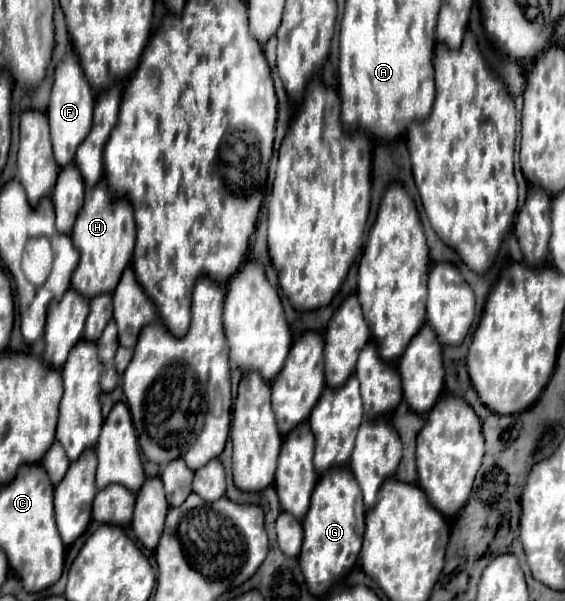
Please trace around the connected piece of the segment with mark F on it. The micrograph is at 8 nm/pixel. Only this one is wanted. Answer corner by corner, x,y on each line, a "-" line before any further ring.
69,50
65,60
55,70
53,92
51,92
49,110
47,110
47,118
51,126
51,140
53,140
53,150
55,150
55,162
59,168
65,168
67,164
73,162
77,146
85,140
87,132
91,130
93,106
95,106
95,96
91,92
91,86
87,84
87,80
83,80
83,70
79,68
79,60
75,52

